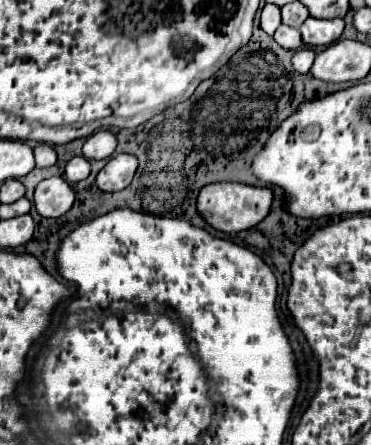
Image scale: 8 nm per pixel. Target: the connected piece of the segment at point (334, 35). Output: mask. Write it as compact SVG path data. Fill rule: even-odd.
M308 18L302 26L302 40L306 46L326 46L332 44L340 38L344 30L344 20L342 18L332 18L332 20L318 20L318 18Z

